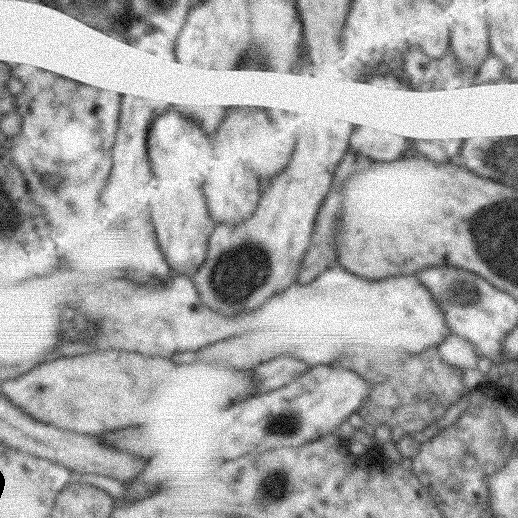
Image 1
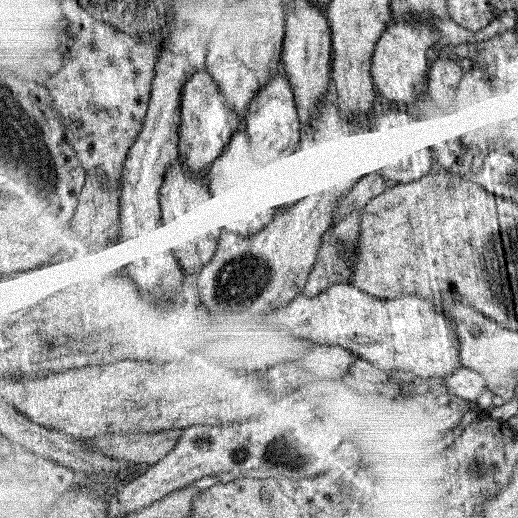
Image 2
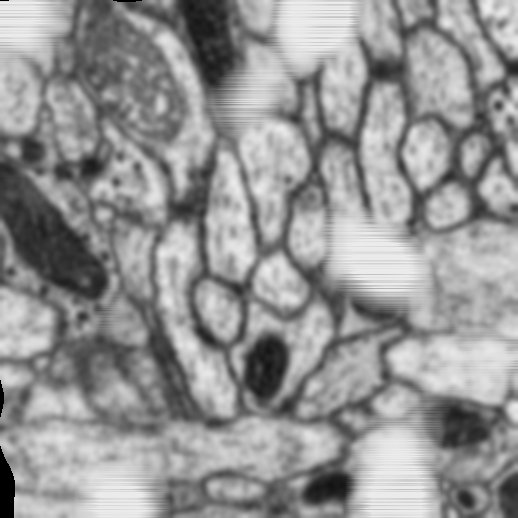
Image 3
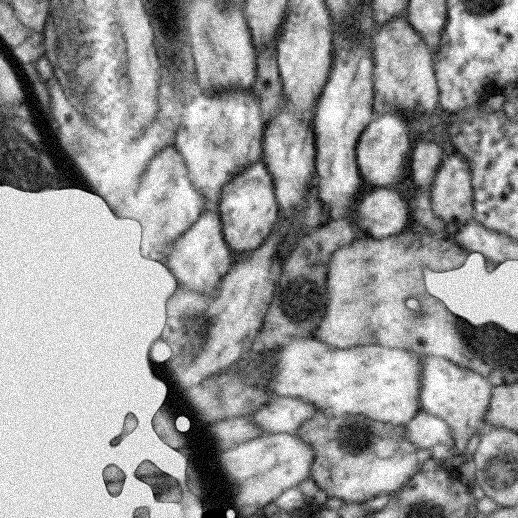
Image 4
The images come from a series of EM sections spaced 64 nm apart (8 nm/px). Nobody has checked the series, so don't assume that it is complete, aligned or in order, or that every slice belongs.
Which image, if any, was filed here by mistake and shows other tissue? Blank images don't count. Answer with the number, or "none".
none

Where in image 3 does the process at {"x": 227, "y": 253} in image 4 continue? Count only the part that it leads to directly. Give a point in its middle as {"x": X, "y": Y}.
{"x": 277, "y": 280}

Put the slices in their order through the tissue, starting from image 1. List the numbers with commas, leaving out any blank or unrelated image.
1, 2, 4, 3

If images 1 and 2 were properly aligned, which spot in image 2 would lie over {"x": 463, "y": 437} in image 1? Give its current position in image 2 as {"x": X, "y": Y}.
{"x": 454, "y": 458}

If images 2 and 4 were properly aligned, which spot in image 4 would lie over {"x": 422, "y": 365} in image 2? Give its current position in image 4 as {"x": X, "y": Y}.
{"x": 374, "y": 411}

